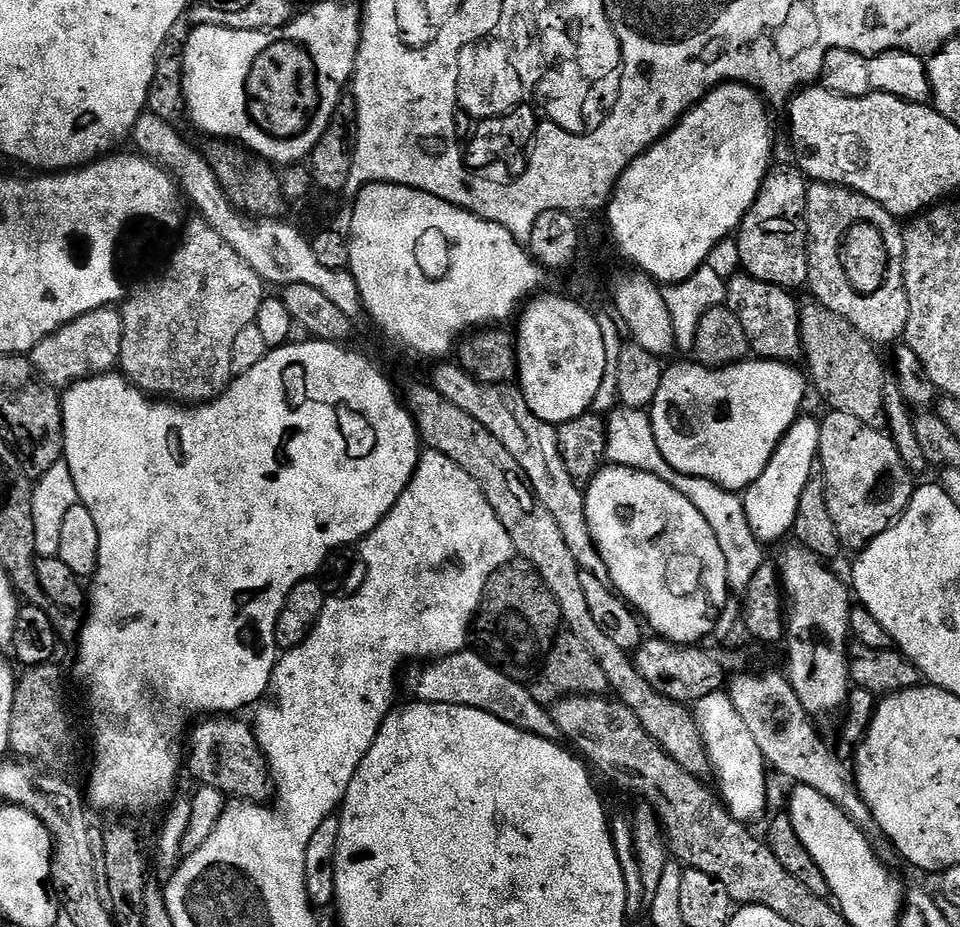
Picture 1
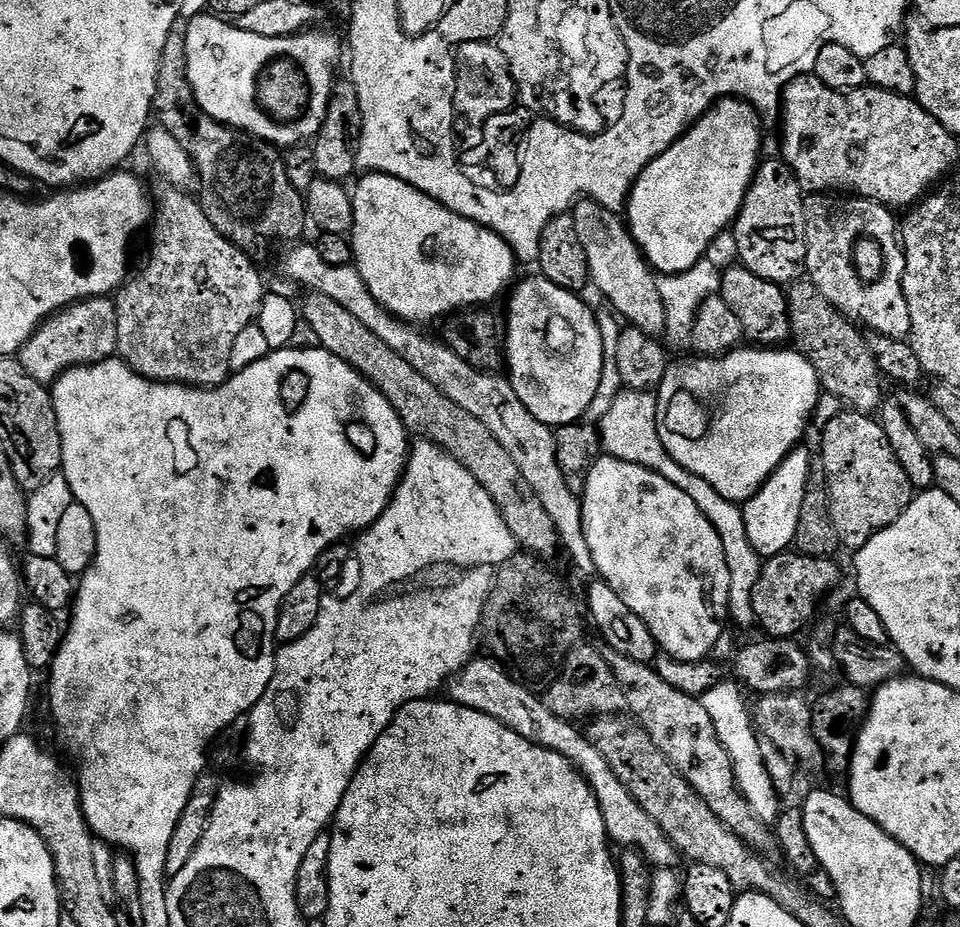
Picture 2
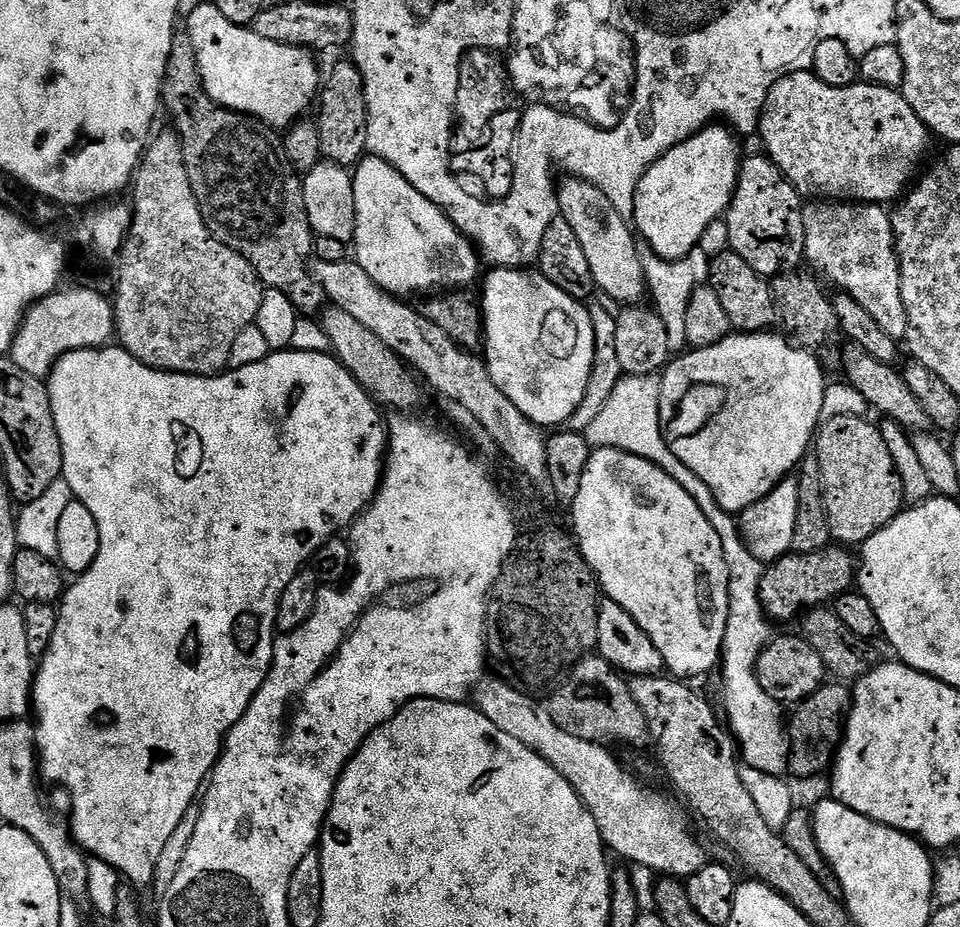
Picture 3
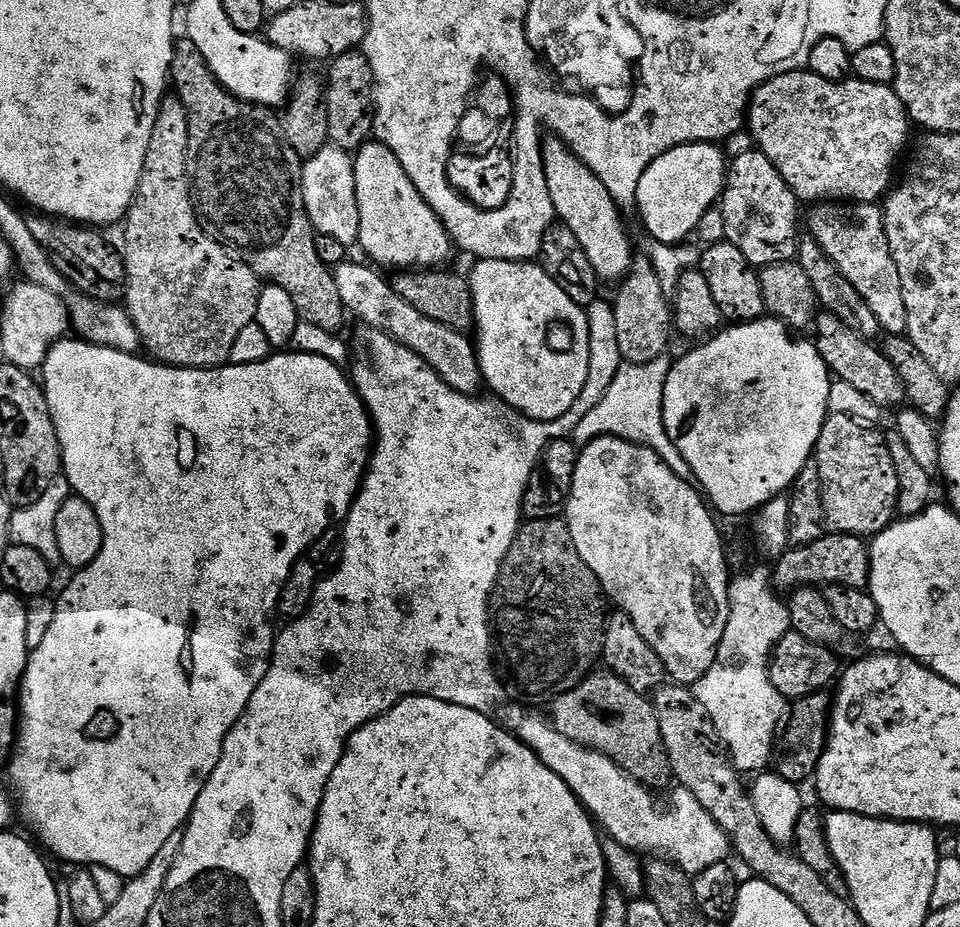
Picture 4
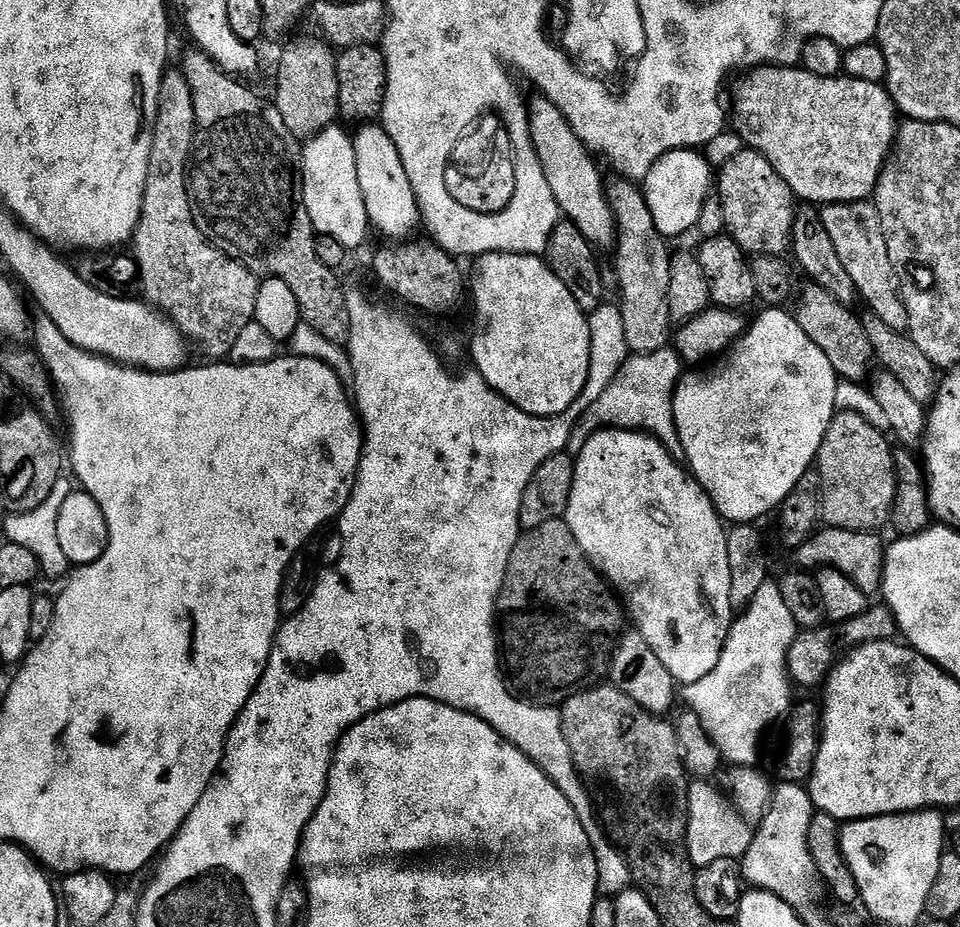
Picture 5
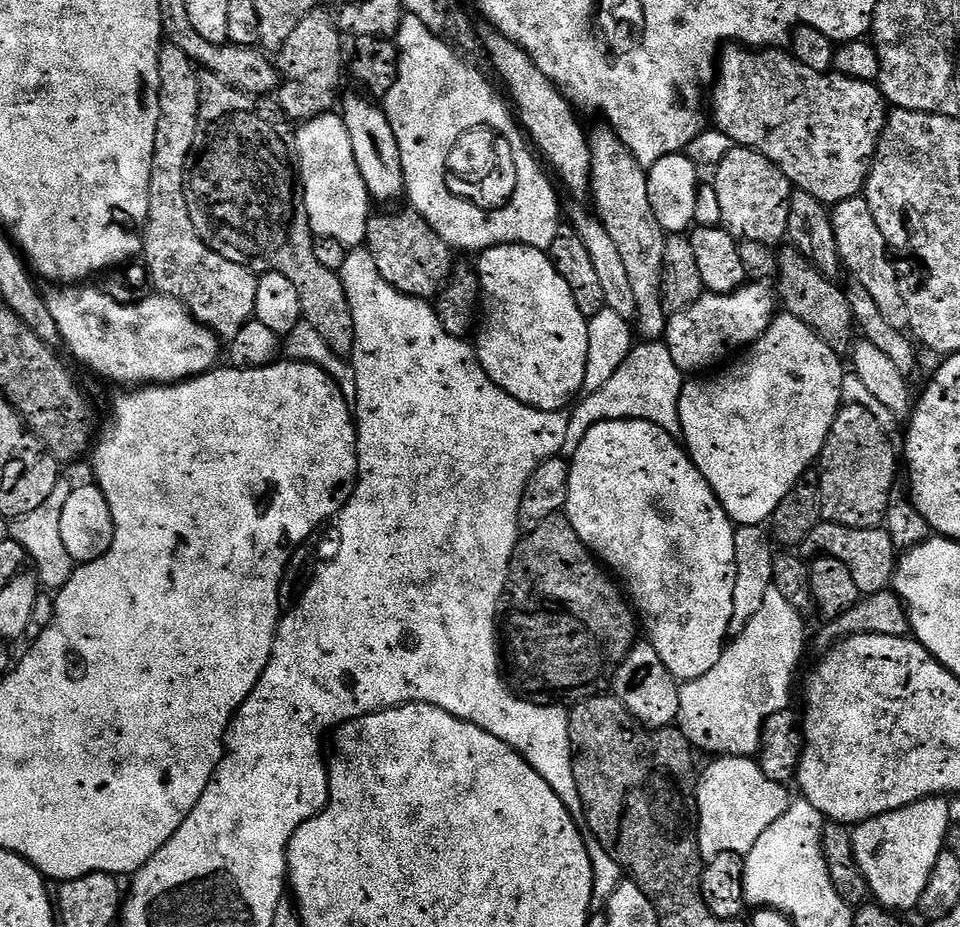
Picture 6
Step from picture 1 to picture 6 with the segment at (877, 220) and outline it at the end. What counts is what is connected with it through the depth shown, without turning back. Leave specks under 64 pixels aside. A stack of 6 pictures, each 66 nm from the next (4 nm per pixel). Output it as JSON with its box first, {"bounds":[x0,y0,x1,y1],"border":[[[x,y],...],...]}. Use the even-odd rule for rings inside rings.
{"bounds":[830,195,908,332],"border":[[[858,195],[831,205],[830,211],[841,265],[852,275],[855,283],[866,286],[870,298],[874,298],[878,310],[886,317],[886,322],[890,322],[894,330],[904,332],[908,328],[908,296],[900,289],[896,268],[888,257],[888,243],[882,238],[882,230],[878,230],[878,222],[874,222],[874,214],[870,214],[868,201],[863,195]]]}

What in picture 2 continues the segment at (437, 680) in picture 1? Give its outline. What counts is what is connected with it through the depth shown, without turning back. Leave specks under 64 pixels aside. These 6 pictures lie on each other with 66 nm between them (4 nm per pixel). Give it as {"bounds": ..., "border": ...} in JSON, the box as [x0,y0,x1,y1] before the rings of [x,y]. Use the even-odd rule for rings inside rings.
{"bounds":[446,658,678,869],"border":[[[473,658],[469,660],[462,671],[452,677],[446,692],[452,703],[478,710],[482,714],[502,722],[502,726],[514,730],[514,734],[518,734],[546,750],[554,750],[558,754],[562,754],[562,758],[571,762],[576,771],[583,776],[584,781],[592,787],[594,798],[602,810],[602,818],[608,831],[609,841],[613,845],[625,844],[628,848],[637,848],[656,868],[675,869],[677,867],[678,851],[675,845],[672,844],[667,834],[655,824],[653,818],[650,818],[650,814],[627,792],[626,786],[615,776],[614,770],[610,768],[610,763],[606,762],[606,758],[599,753],[599,750],[591,744],[585,733],[573,721],[558,718],[558,714],[550,711],[544,705],[543,699],[532,693],[535,691],[529,685],[511,680],[507,672],[491,659]]]}

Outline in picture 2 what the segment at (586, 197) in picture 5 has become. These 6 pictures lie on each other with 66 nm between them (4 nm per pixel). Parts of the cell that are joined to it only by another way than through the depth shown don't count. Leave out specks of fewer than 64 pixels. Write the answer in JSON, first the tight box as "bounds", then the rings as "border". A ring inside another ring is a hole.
{"bounds":[571,200,666,337],"border":[[[577,200],[571,215],[574,230],[586,252],[591,283],[608,299],[607,307],[625,325],[640,328],[646,334],[659,337],[666,326],[665,307],[658,294],[657,273],[636,245],[621,213],[603,208],[597,200]]]}

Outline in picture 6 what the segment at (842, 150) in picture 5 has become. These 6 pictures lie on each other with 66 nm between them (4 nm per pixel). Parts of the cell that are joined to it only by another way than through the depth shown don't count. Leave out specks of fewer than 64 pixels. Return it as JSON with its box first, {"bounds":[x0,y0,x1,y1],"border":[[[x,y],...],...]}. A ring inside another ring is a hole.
{"bounds":[710,46,886,205],"border":[[[728,46],[719,53],[718,75],[710,92],[711,123],[722,130],[733,145],[752,148],[770,158],[770,162],[786,174],[793,189],[814,194],[814,198],[826,205],[863,193],[885,119],[886,101],[875,83],[858,82],[831,71],[819,72],[784,50]]]}

